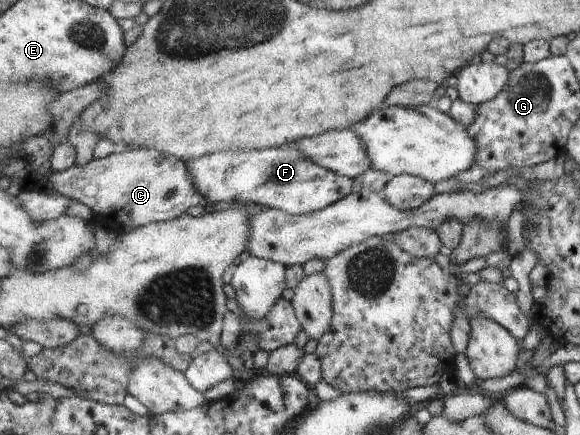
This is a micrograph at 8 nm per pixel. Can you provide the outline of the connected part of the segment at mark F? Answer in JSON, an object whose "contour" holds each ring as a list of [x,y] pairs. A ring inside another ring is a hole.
{"contour":[[[297,147],[215,152],[187,162],[197,191],[211,203],[254,203],[301,215],[321,211],[353,193],[353,178],[305,159]]]}

